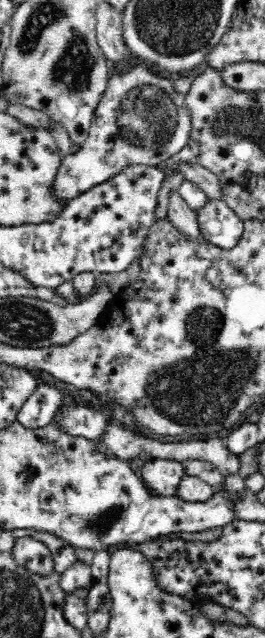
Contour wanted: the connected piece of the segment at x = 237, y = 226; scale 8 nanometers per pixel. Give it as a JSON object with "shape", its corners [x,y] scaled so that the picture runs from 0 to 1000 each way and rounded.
{"shape":[[[834,312],[785,313],[740,331],[743,359],[781,381],[834,390],[879,389],[921,362],[921,345]]]}

